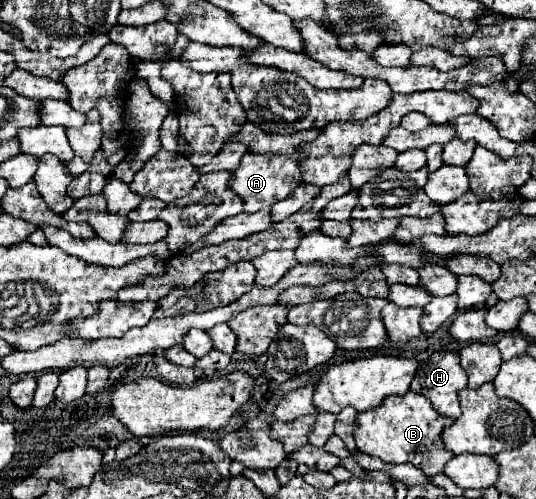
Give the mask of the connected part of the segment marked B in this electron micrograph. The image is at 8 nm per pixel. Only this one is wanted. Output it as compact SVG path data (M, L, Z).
M409 390L405 396L389 396L383 402L383 406L375 410L359 412L355 442L363 454L377 456L383 462L393 462L393 464L409 462L427 476L435 476L441 474L443 466L455 456L445 448L441 438L443 428L449 424L451 418L439 414L425 396Z

